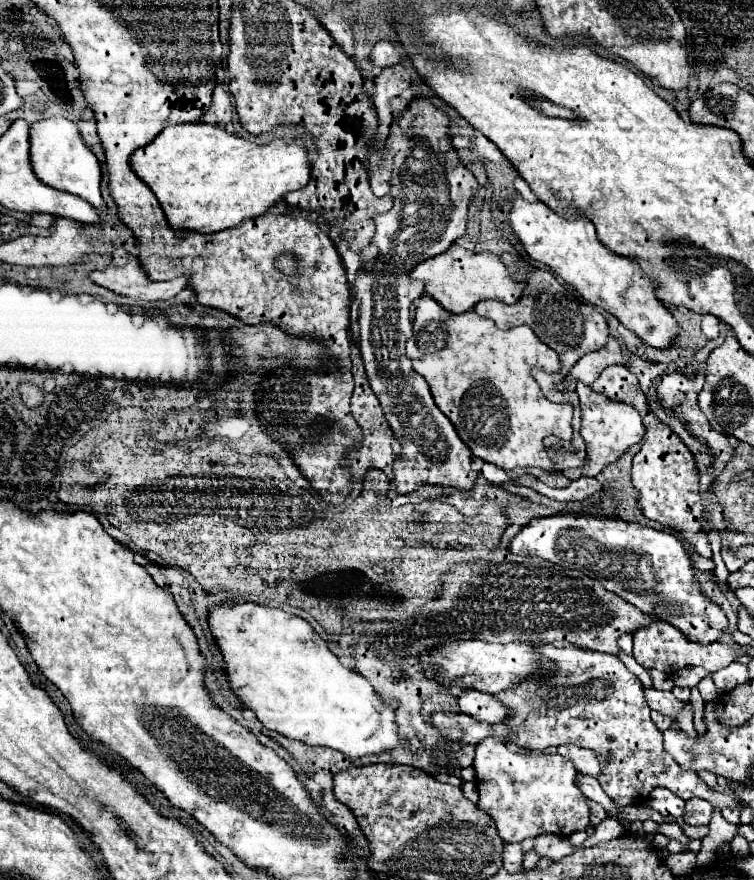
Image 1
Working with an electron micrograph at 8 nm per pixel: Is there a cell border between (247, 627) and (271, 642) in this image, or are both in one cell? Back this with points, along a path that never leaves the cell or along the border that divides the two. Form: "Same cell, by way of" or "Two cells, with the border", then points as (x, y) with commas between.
Same cell, by way of (258, 634)

